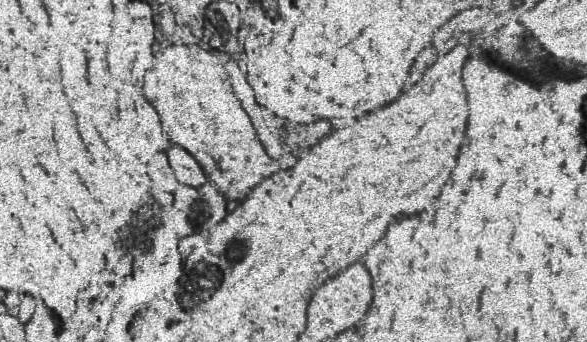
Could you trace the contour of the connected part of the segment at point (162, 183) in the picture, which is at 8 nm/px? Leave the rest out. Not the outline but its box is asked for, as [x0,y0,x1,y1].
[150,150,180,192]

